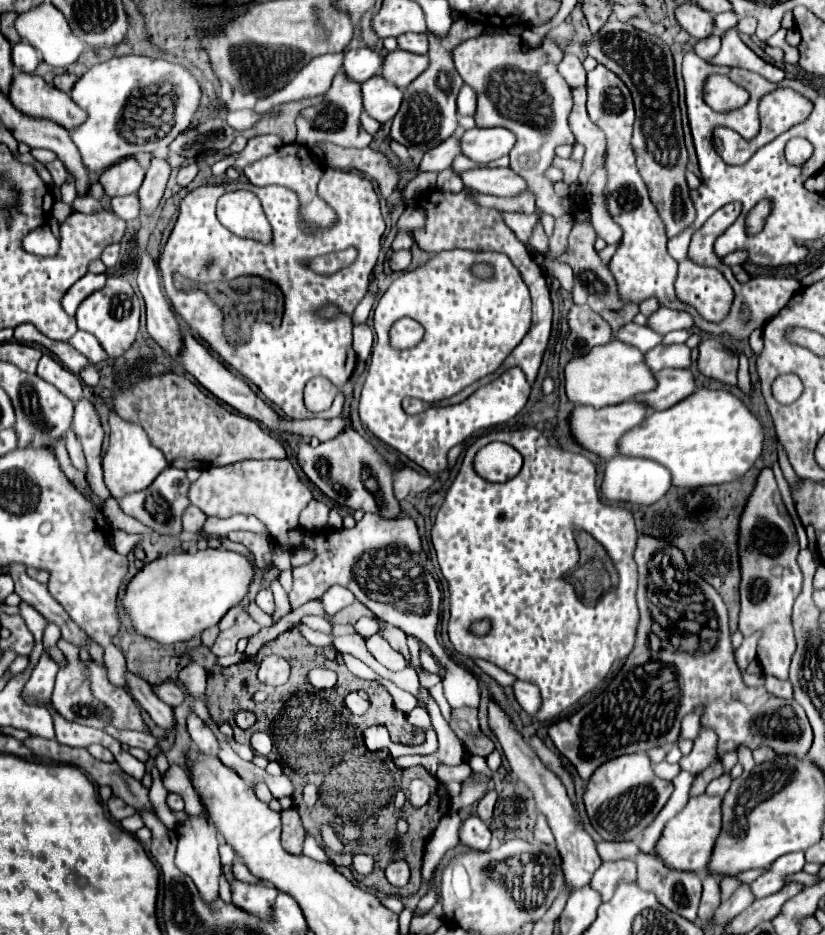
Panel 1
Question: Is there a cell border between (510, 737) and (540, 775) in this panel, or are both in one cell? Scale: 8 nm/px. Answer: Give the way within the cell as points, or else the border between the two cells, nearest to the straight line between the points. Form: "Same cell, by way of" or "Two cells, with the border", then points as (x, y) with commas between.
Same cell, by way of (521, 759)

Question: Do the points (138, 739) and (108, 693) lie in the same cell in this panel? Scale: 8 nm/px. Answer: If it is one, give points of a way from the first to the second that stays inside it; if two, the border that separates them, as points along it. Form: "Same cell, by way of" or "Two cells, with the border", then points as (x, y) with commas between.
Two cells, with the border (110, 724), (114, 725), (116, 728), (119, 729), (149, 732)

